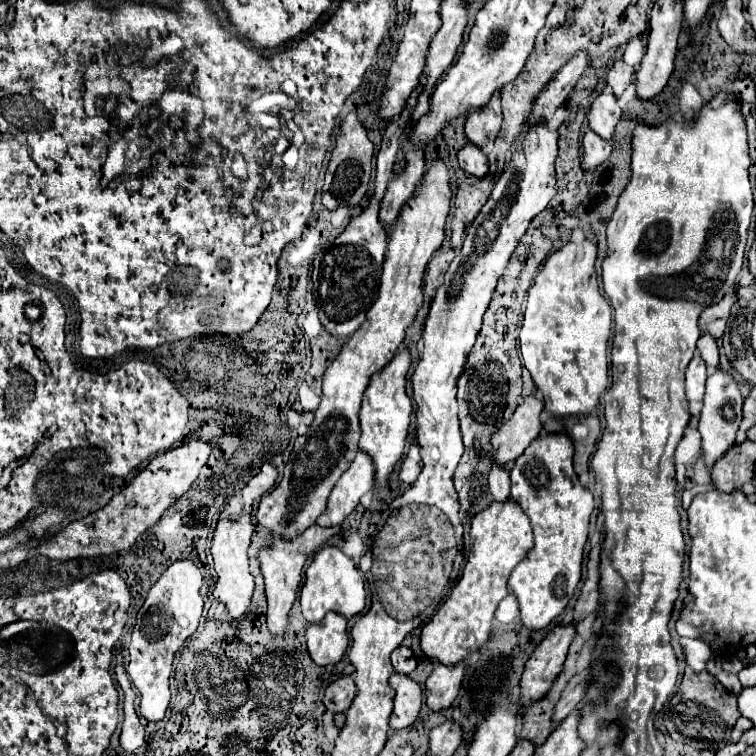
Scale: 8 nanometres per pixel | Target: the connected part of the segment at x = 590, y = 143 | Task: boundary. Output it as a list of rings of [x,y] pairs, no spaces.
[[[586,131],[584,133],[582,149],[584,149],[584,155],[582,155],[582,169],[584,171],[602,165],[612,153],[612,145],[608,141],[600,139],[594,131]]]

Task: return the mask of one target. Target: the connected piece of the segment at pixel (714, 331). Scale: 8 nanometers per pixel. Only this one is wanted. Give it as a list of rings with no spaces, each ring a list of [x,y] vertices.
[[[736,289],[732,293],[726,293],[724,299],[716,305],[710,305],[702,311],[700,315],[700,333],[702,335],[712,335],[714,339],[720,339],[722,333],[724,333],[724,327],[726,327],[726,321],[730,317],[730,307],[732,307],[732,301],[736,301]]]

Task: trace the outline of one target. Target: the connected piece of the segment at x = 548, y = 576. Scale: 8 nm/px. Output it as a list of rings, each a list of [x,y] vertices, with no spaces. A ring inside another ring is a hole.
[[[564,433],[538,437],[510,465],[512,501],[522,507],[534,529],[534,547],[510,573],[508,587],[518,597],[520,617],[528,629],[544,629],[574,597],[582,575],[582,551],[594,511],[594,495],[578,481],[572,467],[574,445]]]

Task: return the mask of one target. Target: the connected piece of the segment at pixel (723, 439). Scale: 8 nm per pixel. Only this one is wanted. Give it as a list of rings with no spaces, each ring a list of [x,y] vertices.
[[[716,369],[712,375],[708,375],[704,407],[702,407],[700,423],[698,423],[698,431],[702,435],[702,451],[704,451],[708,469],[714,465],[714,461],[718,457],[722,457],[734,445],[736,431],[742,421],[742,403],[744,403],[744,399],[740,393],[740,383],[732,371]]]

